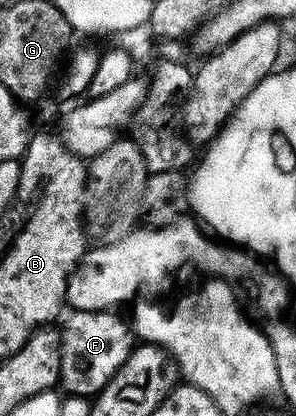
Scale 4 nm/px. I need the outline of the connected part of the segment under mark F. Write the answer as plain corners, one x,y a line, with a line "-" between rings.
79,309
64,326
62,338
62,360
60,361
60,369
62,377
60,380
61,386
66,386
65,389
69,394
80,395
83,397
93,397
98,392
104,389
104,385
108,385
108,381
120,369
120,365
124,365
124,361
130,356
130,352
136,346
136,335
132,330
131,324
126,323
118,316
119,312
114,309
105,311
88,311

